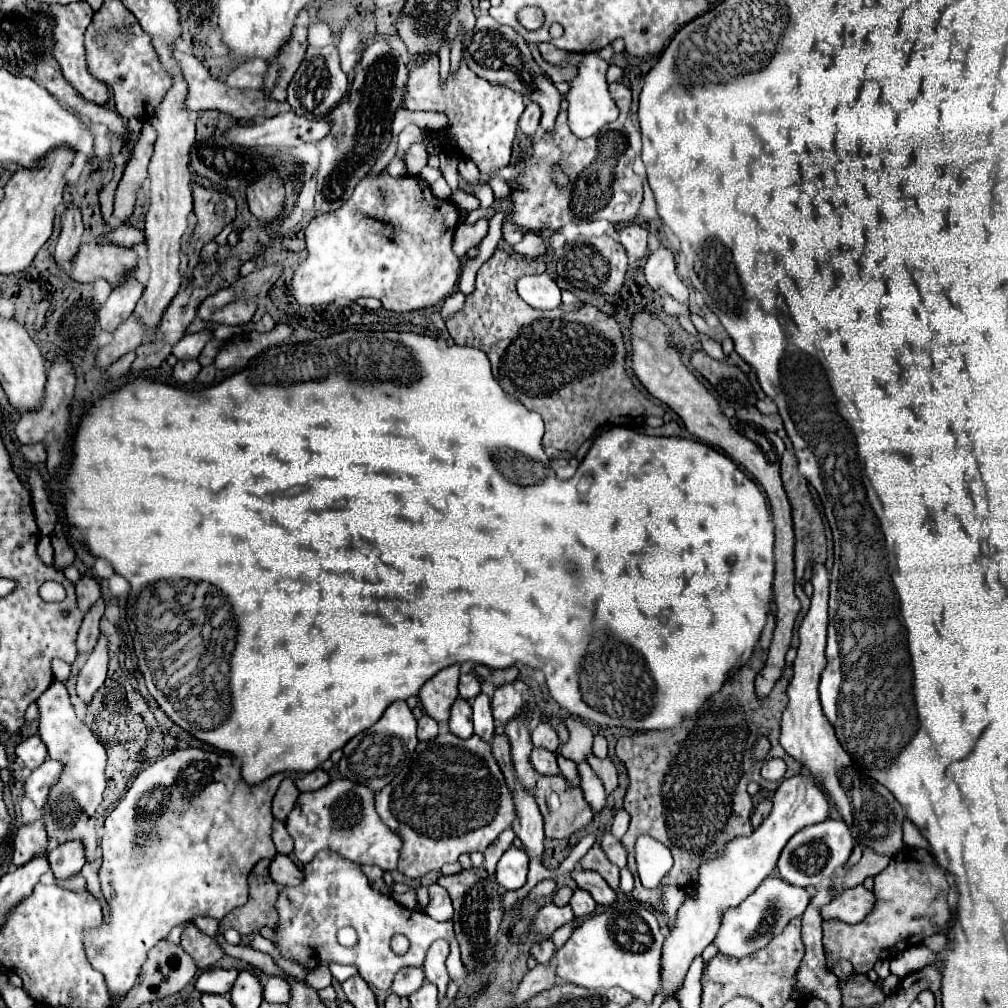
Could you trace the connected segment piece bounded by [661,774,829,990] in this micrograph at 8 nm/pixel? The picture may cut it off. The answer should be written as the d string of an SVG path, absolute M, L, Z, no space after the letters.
M799 774L789 780L783 780L773 796L773 810L763 824L753 830L749 838L735 838L725 848L725 854L719 860L705 860L699 868L697 900L687 898L677 914L675 928L665 938L663 946L663 982L665 990L675 988L687 974L689 964L695 956L699 956L715 938L717 926L721 924L721 910L729 906L737 906L747 898L777 866L777 858L785 848L787 840L809 824L823 822L829 816L829 804L823 790L811 780L811 776Z

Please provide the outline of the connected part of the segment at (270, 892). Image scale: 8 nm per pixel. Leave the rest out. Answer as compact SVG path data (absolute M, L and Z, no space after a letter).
M261 860L251 870L249 900L221 922L221 932L225 928L235 928L241 936L251 936L263 926L277 926L275 900L279 896L279 886L269 876L269 862L271 860Z

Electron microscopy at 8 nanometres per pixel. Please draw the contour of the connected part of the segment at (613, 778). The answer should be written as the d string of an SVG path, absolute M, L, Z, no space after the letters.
M589 754L587 762L589 762L589 766L593 768L593 772L601 778L603 788L605 788L607 794L611 794L613 790L617 790L619 780L617 780L617 770L615 770L611 758L603 758L603 760L601 760L601 758L597 758L595 754Z

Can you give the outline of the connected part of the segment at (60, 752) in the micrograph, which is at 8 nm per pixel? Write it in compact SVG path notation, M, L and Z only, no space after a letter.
M53 682L39 698L37 706L41 712L39 718L39 736L47 746L51 760L63 764L59 780L51 786L47 804L43 808L43 824L49 838L55 838L59 844L69 840L81 840L85 846L87 862L93 862L97 838L95 838L95 812L103 800L103 790L107 786L105 766L107 754L103 744L93 736L89 726L77 718L69 694L61 682Z

